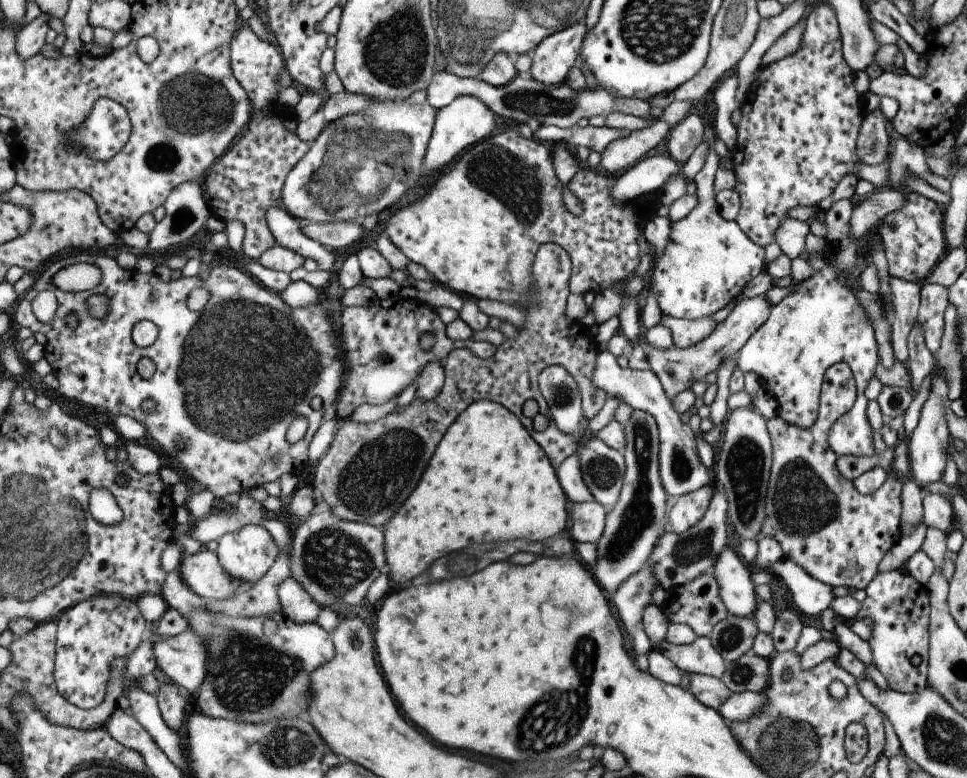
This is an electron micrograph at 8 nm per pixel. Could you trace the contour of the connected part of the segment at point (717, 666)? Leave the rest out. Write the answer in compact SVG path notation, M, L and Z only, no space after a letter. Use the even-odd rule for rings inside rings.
M695 638L687 646L675 646L663 640L655 644L651 650L663 654L683 674L701 674L721 680L721 674L725 672L725 662L713 650L709 638Z

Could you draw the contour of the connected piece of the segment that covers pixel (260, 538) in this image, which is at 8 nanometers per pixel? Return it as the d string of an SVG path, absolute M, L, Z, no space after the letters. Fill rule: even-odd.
M247 526L243 530L223 534L219 548L217 548L219 562L223 564L227 574L233 580L247 582L247 586L253 586L255 582L263 580L263 576L267 576L267 572L271 572L271 566L277 562L279 554L281 554L279 544L275 542L275 538L271 536L271 532L265 526Z

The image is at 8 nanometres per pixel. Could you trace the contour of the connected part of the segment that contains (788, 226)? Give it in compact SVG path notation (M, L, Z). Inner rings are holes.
M785 218L777 232L775 232L775 244L779 246L779 250L789 258L803 258L805 252L805 238L809 234L809 226L807 222L801 220L793 220L793 218Z

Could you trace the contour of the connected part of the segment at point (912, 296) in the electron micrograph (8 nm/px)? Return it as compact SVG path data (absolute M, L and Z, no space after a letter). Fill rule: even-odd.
M889 276L889 290L893 302L893 316L891 316L891 348L893 356L903 368L907 368L907 336L919 316L919 284L891 278Z

